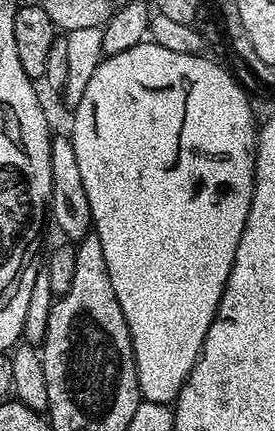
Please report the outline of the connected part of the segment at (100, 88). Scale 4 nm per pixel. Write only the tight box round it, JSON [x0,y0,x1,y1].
[68,41,256,405]

